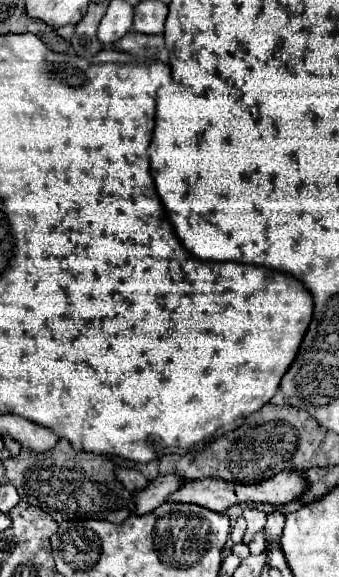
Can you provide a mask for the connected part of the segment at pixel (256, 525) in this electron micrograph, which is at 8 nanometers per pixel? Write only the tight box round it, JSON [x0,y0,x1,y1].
[243,508,267,544]

